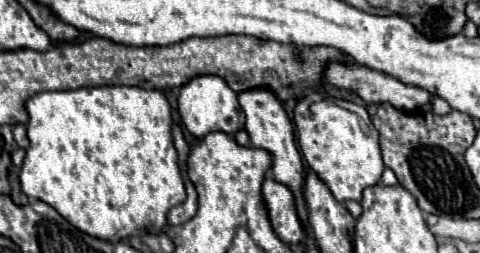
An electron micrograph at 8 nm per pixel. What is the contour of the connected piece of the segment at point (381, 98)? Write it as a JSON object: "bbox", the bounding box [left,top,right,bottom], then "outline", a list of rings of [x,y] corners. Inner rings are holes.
{"bbox":[326,63,450,113],"outline":[[[330,63],[326,67],[326,81],[338,89],[352,89],[356,91],[364,101],[368,103],[390,103],[394,105],[396,109],[406,109],[406,111],[414,111],[416,107],[422,107],[426,101],[434,101],[432,105],[432,113],[450,113],[450,105],[446,99],[438,97],[438,95],[430,95],[426,89],[422,87],[416,87],[416,85],[408,85],[408,83],[402,83],[398,81],[396,77],[388,75],[388,73],[382,73],[382,71],[374,71],[374,69],[368,69],[368,67],[362,67],[358,63],[348,63],[348,65],[342,65],[342,63]]]}

